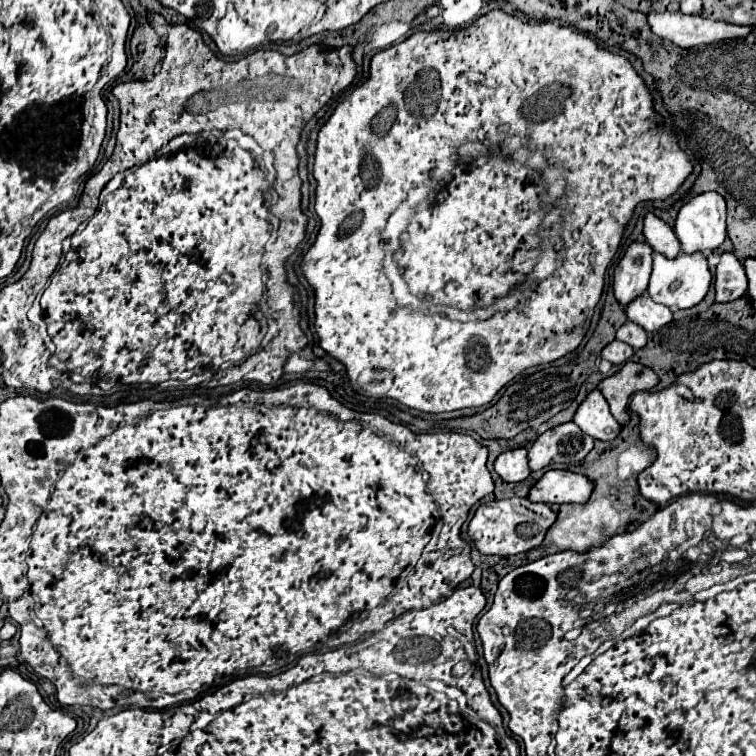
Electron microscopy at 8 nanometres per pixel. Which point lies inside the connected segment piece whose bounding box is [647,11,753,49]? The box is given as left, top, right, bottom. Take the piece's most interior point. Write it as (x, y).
(686, 31)

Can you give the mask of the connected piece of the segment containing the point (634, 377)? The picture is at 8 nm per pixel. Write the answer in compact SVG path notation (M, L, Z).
M627 361L615 375L605 377L599 383L599 391L605 395L613 417L623 425L629 421L627 405L629 395L635 391L647 391L657 385L657 375L639 363Z

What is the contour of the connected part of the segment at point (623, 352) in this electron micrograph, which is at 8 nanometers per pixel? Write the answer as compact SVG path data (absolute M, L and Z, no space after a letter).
M617 339L611 341L609 345L605 345L603 351L601 351L601 357L607 359L609 363L613 363L613 365L621 365L621 363L625 363L631 355L633 355L633 347L625 345L623 341L617 341Z

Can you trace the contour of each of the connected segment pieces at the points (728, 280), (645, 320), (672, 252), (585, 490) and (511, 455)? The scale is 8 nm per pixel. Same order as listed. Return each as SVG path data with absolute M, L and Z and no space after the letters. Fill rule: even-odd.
M727 251L721 253L721 261L715 269L715 289L717 289L715 299L719 303L735 301L741 295L745 295L747 275L741 261L737 261L733 253L727 253Z
M647 293L635 297L629 305L625 305L625 313L633 323L641 325L645 331L659 331L673 319L669 307L657 305Z
M653 213L645 215L643 235L645 235L647 243L653 247L653 251L663 253L665 257L677 257L677 253L681 251L681 245L677 241L671 225L667 225L663 219L659 219Z
M567 469L547 471L531 489L527 499L541 503L585 503L593 491L593 483Z
M517 447L517 449L509 449L503 451L497 459L495 459L495 471L503 481L523 481L527 479L529 465L527 465L527 451L525 447Z

